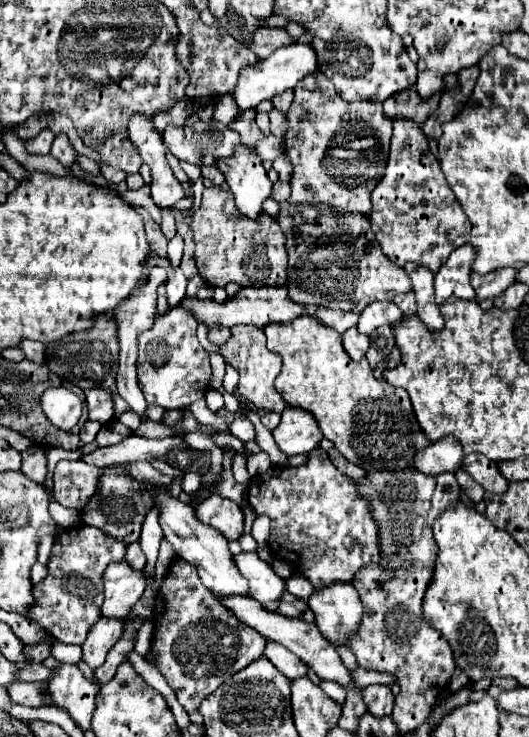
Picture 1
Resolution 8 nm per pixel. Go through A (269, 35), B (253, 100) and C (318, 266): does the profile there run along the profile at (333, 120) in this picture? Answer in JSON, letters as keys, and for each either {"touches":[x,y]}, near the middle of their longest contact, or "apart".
{"A":"apart","B":{"touches":[304,77]},"C":{"touches":[329,207]}}

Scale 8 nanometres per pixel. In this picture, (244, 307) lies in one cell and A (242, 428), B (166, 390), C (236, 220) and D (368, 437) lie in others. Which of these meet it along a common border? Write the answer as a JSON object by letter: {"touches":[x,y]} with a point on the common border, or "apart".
{"A":"apart","B":{"touches":[187,312]},"C":{"touches":[263,286]},"D":{"touches":[283,322]}}

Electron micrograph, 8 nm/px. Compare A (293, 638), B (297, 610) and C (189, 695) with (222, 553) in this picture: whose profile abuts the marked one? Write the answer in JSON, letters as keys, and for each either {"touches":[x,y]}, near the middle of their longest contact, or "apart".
{"A":{"touches":[231,594]},"B":"apart","C":{"touches":[197,574]}}

